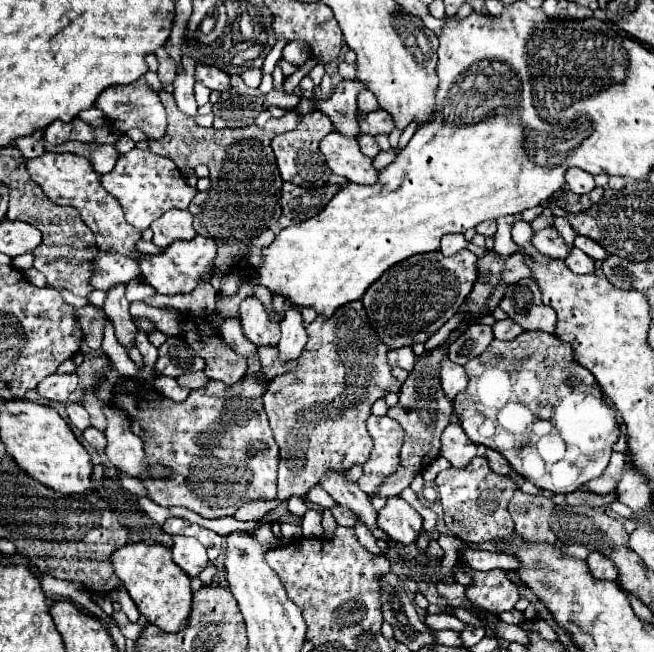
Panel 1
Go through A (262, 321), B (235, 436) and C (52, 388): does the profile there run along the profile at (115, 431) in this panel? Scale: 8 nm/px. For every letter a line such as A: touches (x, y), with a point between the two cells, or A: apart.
A: apart
B: touches (132, 431)
C: apart

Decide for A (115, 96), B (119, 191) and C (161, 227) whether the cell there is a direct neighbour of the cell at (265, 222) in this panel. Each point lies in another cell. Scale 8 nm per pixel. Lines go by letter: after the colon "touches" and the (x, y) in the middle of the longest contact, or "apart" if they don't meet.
A: touches (166, 117)
B: touches (165, 157)
C: touches (192, 221)

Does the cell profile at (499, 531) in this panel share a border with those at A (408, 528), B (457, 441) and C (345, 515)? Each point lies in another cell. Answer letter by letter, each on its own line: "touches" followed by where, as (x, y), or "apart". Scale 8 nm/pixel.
A: apart
B: touches (465, 466)
C: apart

